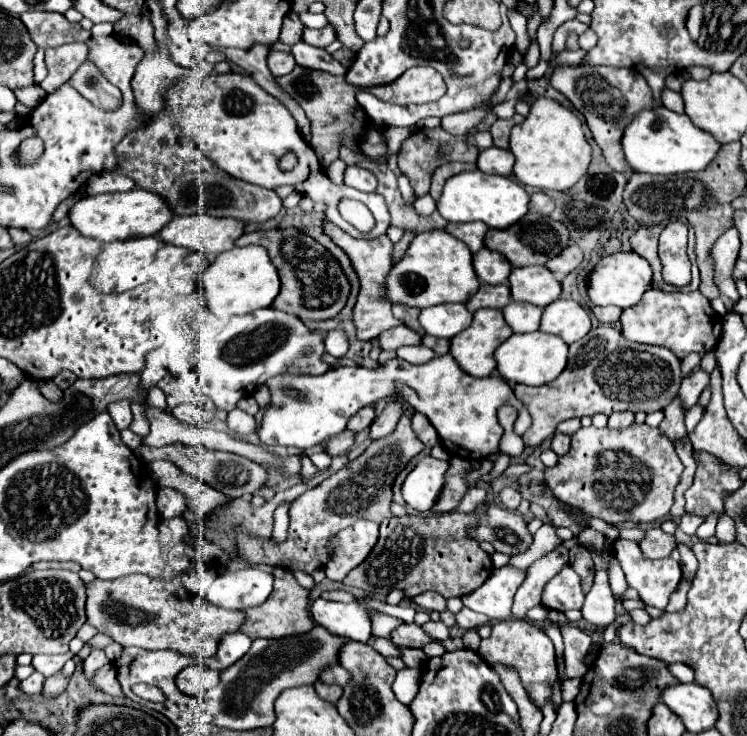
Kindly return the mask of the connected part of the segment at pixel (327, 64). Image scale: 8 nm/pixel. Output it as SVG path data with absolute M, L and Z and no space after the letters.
M297 42L291 48L291 54L295 56L297 64L303 68L325 70L331 74L345 74L345 68L341 68L341 64L325 48L317 48L317 46L311 46L307 42Z

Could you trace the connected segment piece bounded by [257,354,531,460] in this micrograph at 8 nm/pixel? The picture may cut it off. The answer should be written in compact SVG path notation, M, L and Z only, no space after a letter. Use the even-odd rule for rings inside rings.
M451 354L435 356L427 364L419 366L409 364L401 358L391 358L385 366L379 366L375 370L363 366L337 366L321 376L285 372L267 380L267 388L271 392L271 402L257 432L259 442L265 446L281 444L295 446L299 450L321 446L327 436L339 434L339 430L347 426L349 416L353 416L359 408L375 404L381 398L397 396L431 420L451 456L463 456L467 460L479 460L479 456L489 458L491 454L499 452L499 440L503 436L503 428L497 422L499 406L511 404L519 410L519 418L513 426L517 436L523 436L531 426L527 408L523 408L523 404L515 398L511 386L501 376L475 378L463 372ZM285 386L299 390L303 394L303 400L289 398L283 392Z

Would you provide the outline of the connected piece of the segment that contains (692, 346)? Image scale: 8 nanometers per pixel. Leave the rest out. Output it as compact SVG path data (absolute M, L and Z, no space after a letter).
M647 290L643 300L627 308L621 316L623 336L639 344L657 344L671 348L671 352L683 360L687 354L695 352L701 358L713 352L721 338L721 316L711 308L709 300L701 292L661 292Z

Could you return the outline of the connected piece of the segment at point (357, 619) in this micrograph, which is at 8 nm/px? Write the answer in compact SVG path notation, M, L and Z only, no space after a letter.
M365 596L351 604L329 602L319 598L311 606L311 614L317 624L325 626L331 634L339 634L359 642L367 642L371 638L371 618L369 618L371 610L399 618L405 624L411 624L415 618L413 606L401 606L401 604L391 606L387 602L377 600L375 596Z

